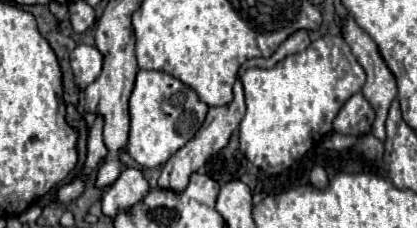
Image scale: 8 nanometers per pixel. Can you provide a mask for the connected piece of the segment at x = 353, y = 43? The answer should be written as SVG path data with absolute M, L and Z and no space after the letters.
M350 16L346 18L344 40L346 40L346 44L350 46L352 54L356 56L358 64L360 64L360 66L364 68L364 72L366 72L366 84L362 86L362 94L364 94L364 98L370 102L370 106L376 110L376 120L374 120L374 124L372 124L372 134L374 134L378 140L384 142L384 140L386 140L384 124L386 124L388 108L390 108L392 100L396 98L396 80L394 80L392 72L386 68L386 64L384 64L384 60L382 60L382 56L380 56L380 52L378 52L378 48L376 48L376 44L374 44L374 40L372 40L362 28L358 28L358 24L354 22L354 18L350 18Z

